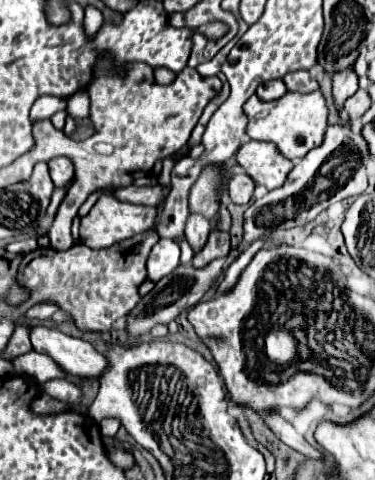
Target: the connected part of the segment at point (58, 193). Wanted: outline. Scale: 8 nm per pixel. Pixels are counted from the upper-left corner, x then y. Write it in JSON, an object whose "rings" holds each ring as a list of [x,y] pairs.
{"rings":[[[71,179],[71,183],[69,183],[69,185],[67,185],[67,187],[54,188],[50,204],[46,211],[46,214],[49,217],[55,216],[57,209],[58,209],[59,205],[61,204],[61,201],[63,201],[63,197],[65,197],[65,195],[67,195],[67,191],[69,191],[69,187],[71,187],[71,185],[73,185],[73,181],[75,181],[75,179]]]}

